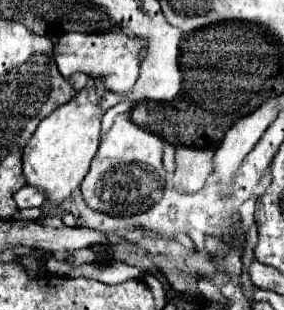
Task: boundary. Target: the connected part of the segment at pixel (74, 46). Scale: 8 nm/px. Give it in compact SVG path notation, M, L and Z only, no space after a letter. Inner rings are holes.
M110 30L104 34L68 32L68 34L60 36L58 42L54 44L54 60L64 78L70 78L72 74L82 72L94 80L100 80L104 84L104 88L108 88L110 92L128 96L138 80L138 68L140 68L138 54L144 44L146 44L144 40L128 38L120 30Z

